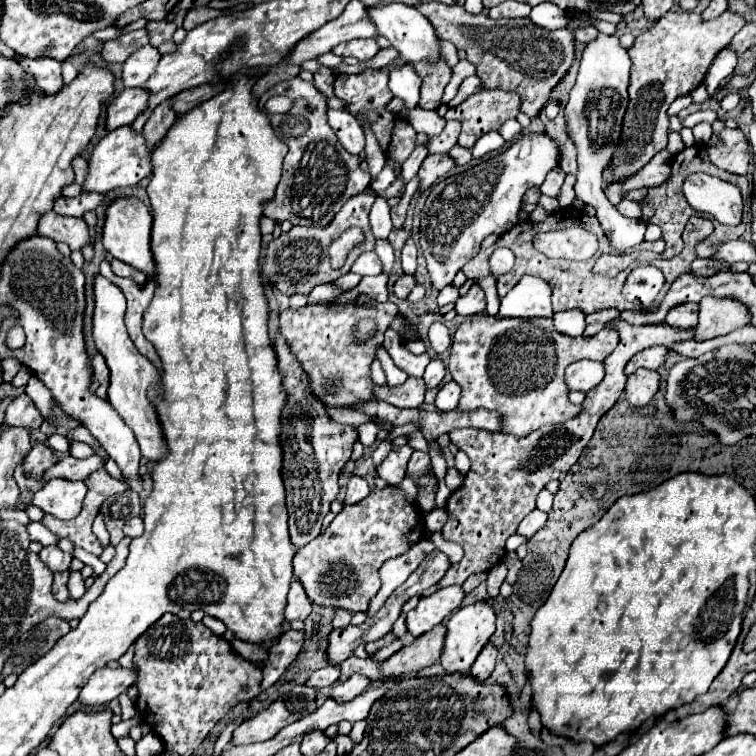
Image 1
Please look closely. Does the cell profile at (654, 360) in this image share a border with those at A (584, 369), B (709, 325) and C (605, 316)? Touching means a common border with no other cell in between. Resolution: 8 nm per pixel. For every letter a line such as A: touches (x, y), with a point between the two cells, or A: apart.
A: apart
B: apart
C: apart

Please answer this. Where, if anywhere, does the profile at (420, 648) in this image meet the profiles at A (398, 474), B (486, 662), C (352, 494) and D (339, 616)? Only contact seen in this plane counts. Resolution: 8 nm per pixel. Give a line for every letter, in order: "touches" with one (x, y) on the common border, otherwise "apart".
A: apart
B: apart
C: apart
D: apart

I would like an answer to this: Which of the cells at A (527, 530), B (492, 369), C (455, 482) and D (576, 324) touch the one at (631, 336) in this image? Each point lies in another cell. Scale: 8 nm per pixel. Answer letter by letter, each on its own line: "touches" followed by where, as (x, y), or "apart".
A: touches (524, 517)
B: touches (541, 427)
C: touches (461, 485)
D: apart

